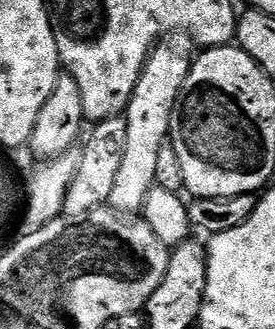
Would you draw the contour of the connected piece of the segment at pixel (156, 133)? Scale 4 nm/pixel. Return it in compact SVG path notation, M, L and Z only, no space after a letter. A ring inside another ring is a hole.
M170 35L158 41L145 60L139 83L135 83L135 91L123 114L127 123L127 147L109 200L109 205L120 213L140 214L145 208L147 195L157 184L159 151L167 143L175 99L179 99L179 91L183 91L183 83L194 60L195 46L184 35Z

